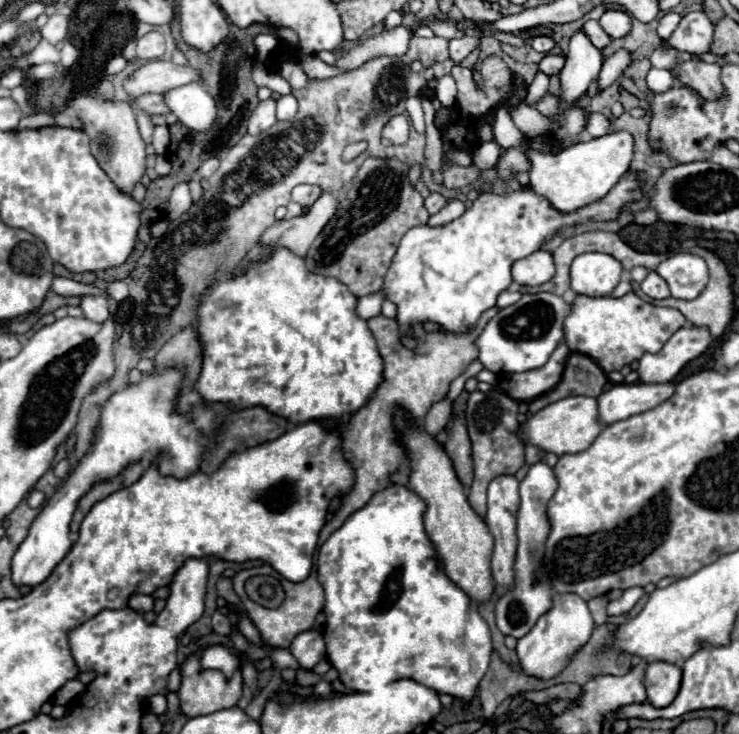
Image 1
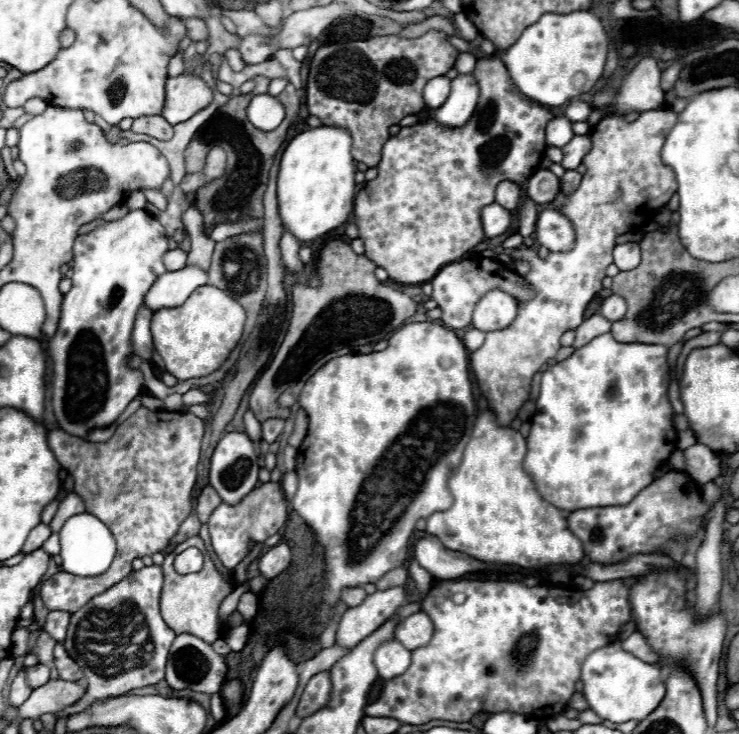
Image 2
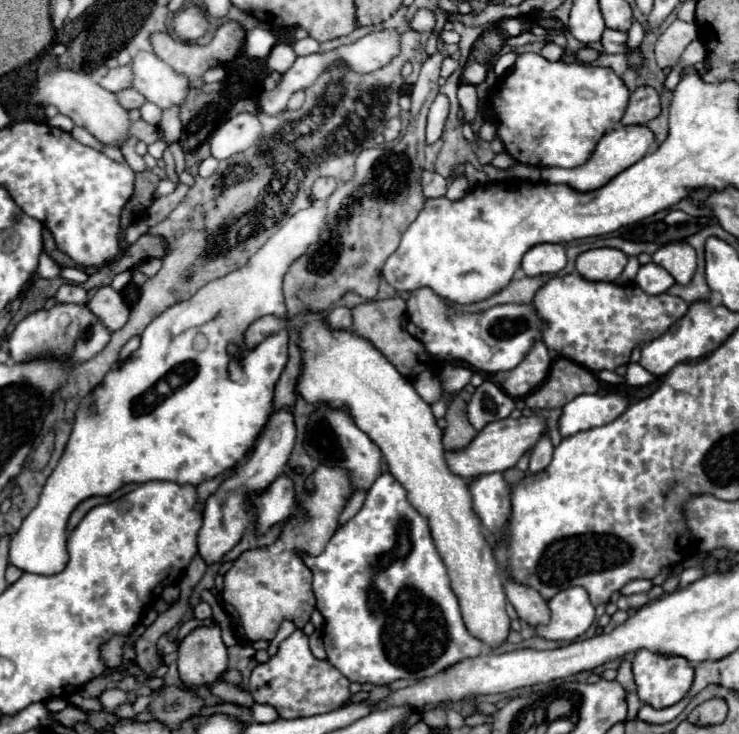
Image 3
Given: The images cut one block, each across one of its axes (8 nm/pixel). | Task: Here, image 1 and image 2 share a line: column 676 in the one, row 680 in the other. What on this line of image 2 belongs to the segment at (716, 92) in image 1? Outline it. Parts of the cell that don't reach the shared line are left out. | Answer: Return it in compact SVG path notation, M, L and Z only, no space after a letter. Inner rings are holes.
M56 642L56 646L54 646L54 664L56 664L56 670L58 670L60 680L78 682L78 680L84 678L80 666L76 666L76 662L66 654L62 642Z

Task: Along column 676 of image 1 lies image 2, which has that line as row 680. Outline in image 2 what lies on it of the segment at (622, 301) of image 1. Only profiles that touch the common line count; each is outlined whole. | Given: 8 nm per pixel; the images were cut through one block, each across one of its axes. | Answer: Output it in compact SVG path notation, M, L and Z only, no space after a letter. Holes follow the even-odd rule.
M320 672L320 674L312 676L300 698L300 704L296 708L296 716L306 718L306 716L318 712L320 708L326 706L328 696L330 696L330 672Z

